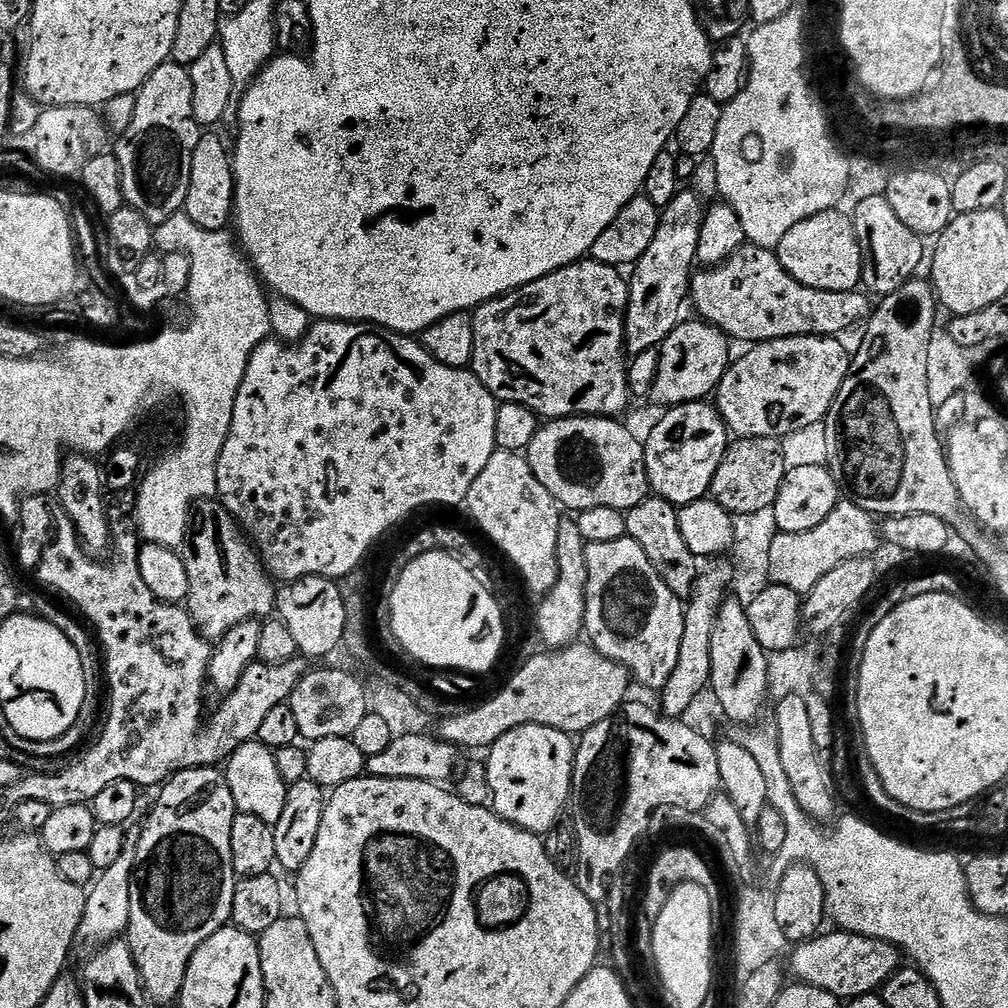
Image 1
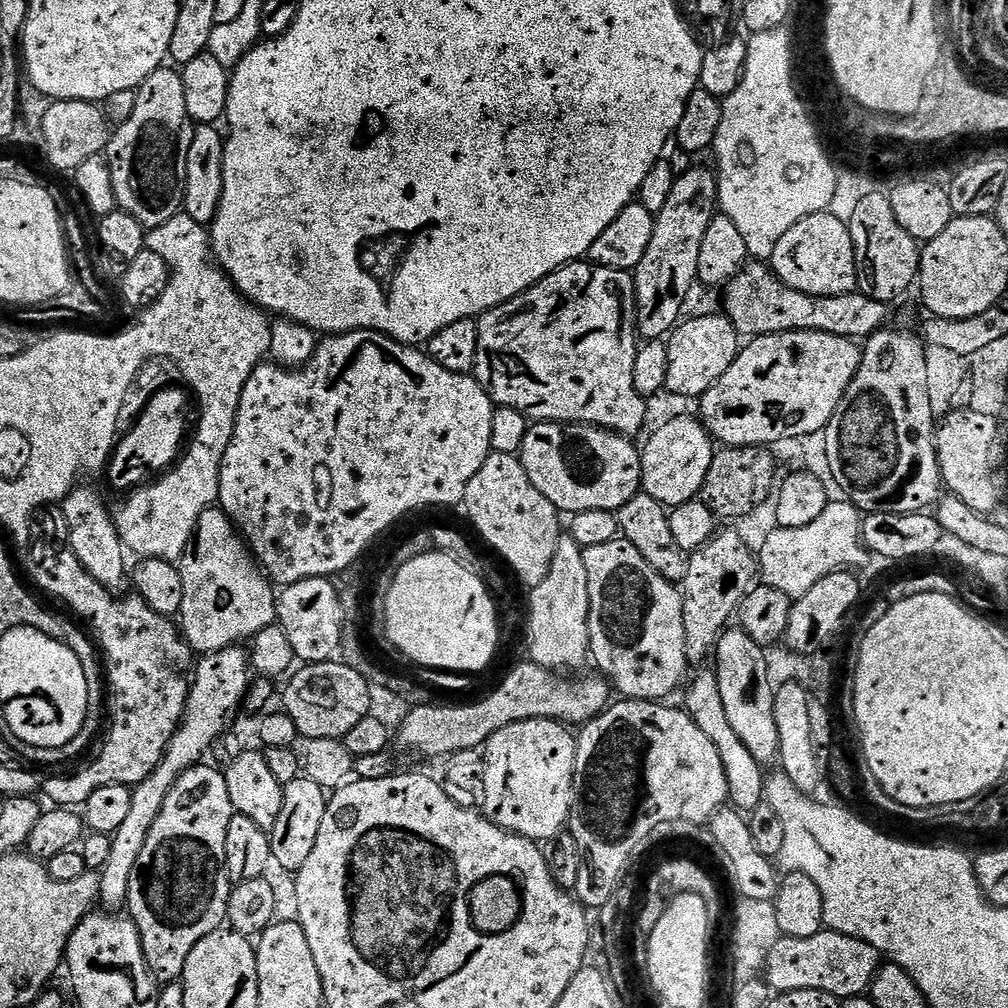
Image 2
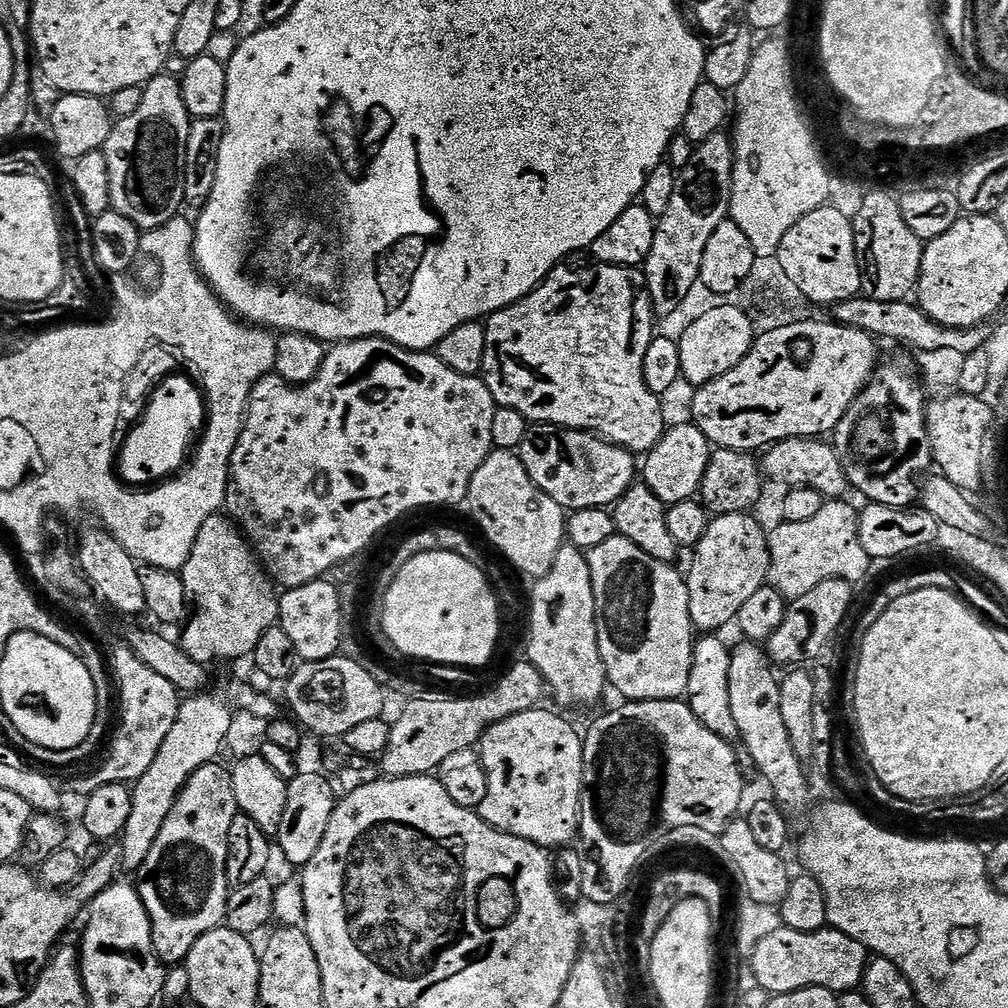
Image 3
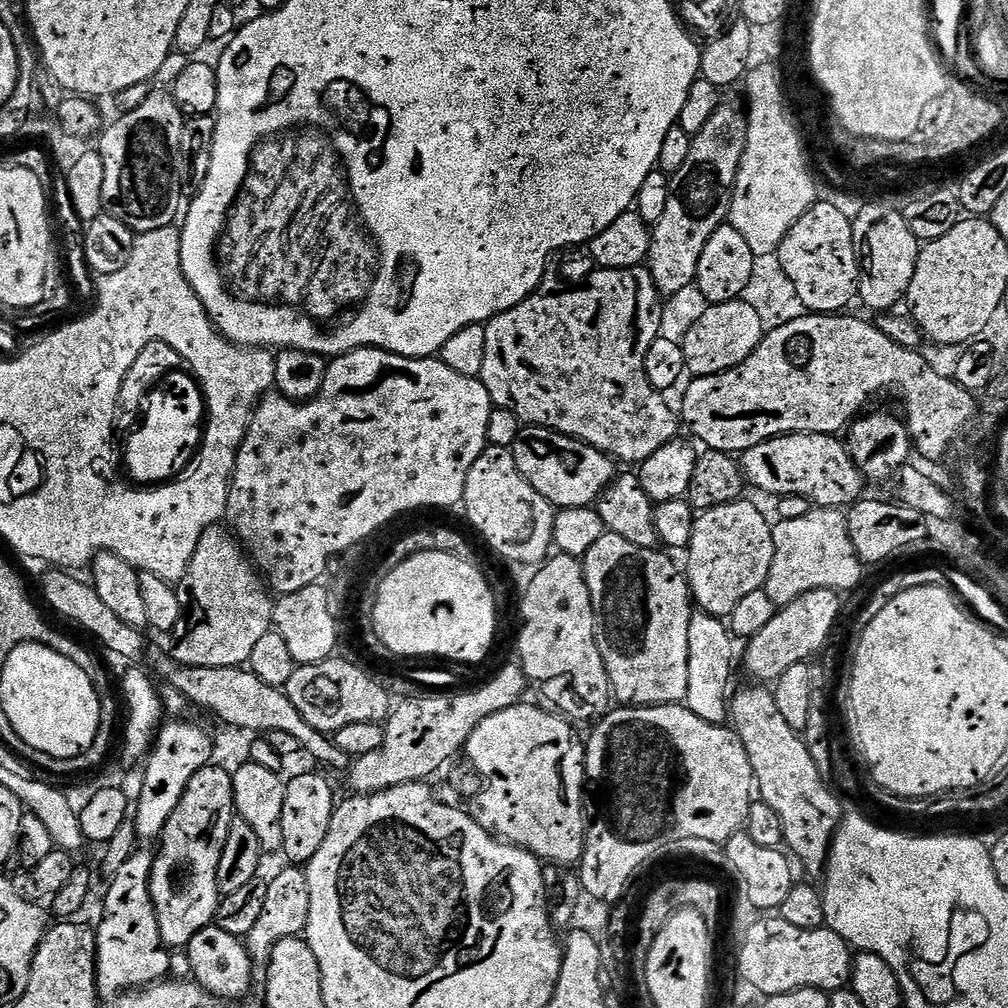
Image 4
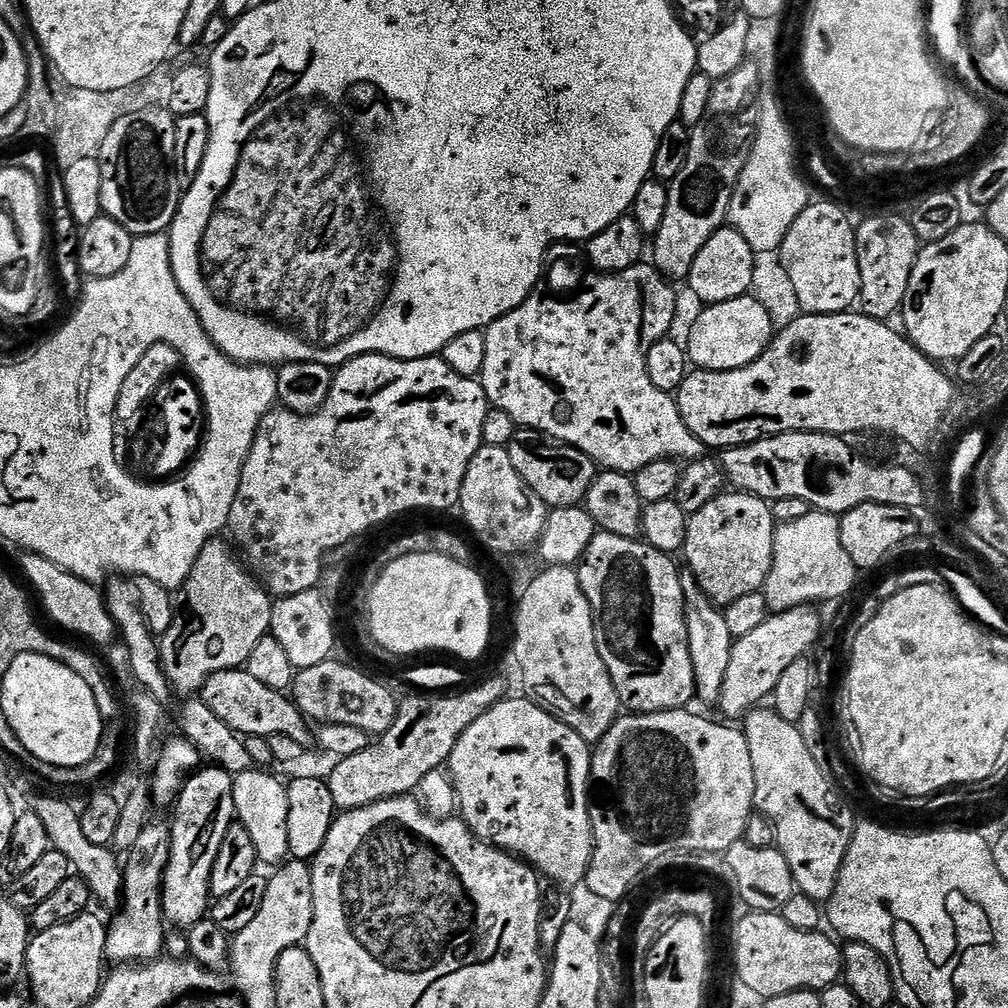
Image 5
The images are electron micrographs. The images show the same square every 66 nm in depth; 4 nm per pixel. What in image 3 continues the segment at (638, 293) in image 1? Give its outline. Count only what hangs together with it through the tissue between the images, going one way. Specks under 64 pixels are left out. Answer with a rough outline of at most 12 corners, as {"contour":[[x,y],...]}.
{"contour":[[732,137],[695,145],[676,172],[642,271],[653,313],[699,281],[729,219]]}

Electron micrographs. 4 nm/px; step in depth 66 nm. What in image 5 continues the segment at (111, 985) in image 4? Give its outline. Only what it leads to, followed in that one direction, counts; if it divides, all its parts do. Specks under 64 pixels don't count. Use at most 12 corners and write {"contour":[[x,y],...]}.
{"contour":[[149,819],[127,853],[113,965],[165,951],[164,871],[172,825]]}

